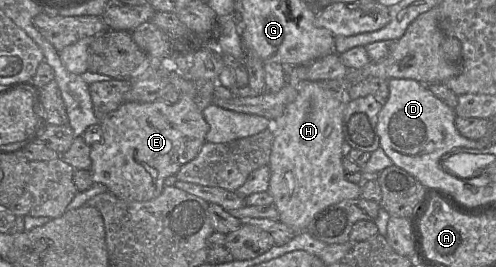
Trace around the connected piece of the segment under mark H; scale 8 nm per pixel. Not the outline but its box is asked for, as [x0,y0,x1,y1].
[267,80,361,234]

